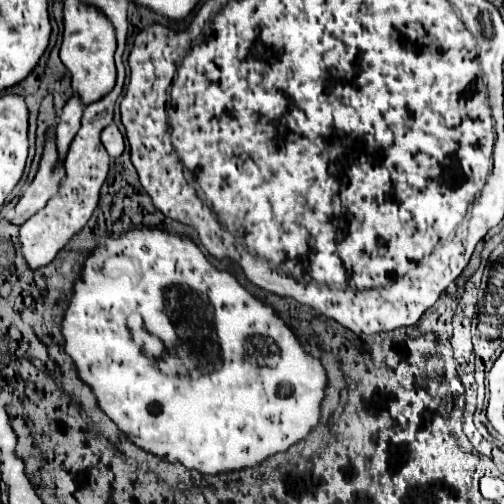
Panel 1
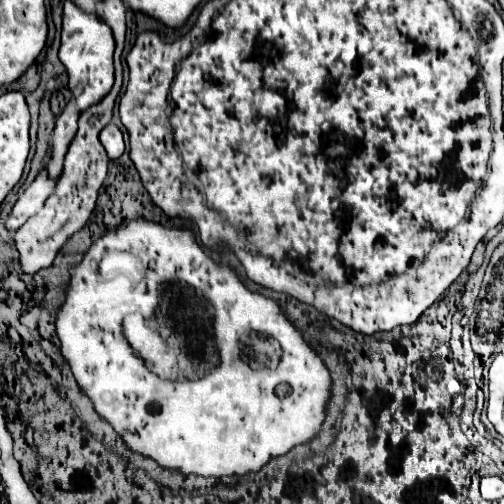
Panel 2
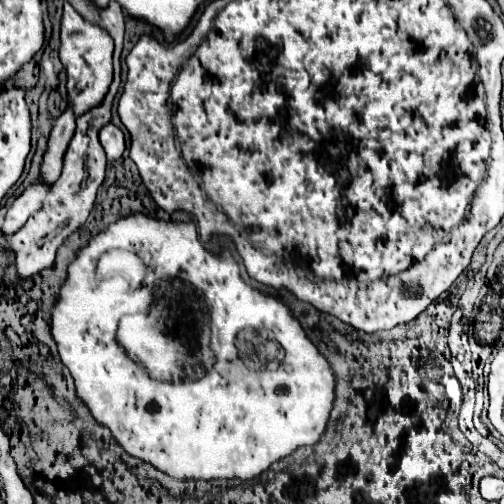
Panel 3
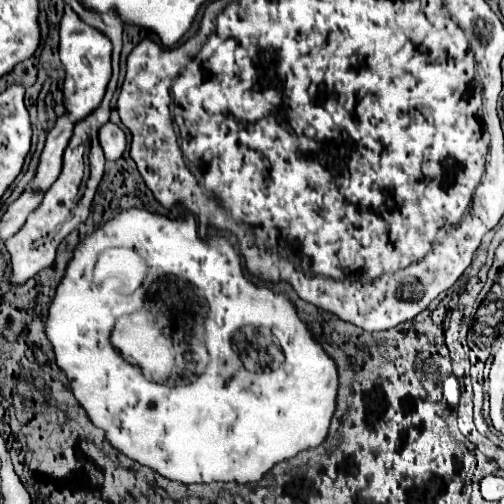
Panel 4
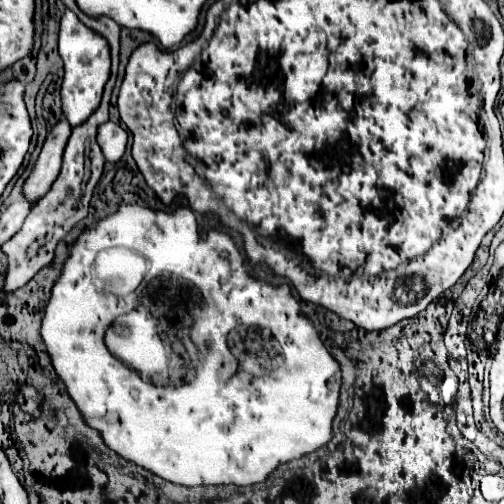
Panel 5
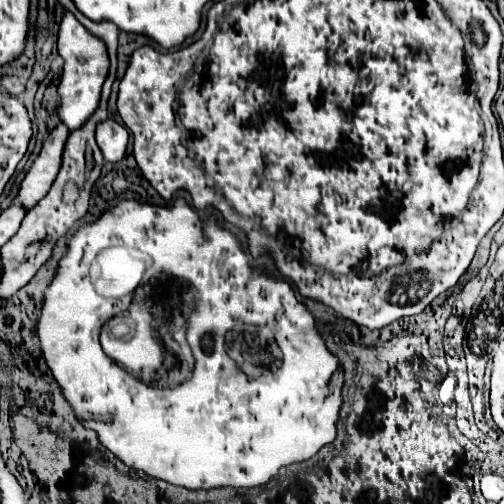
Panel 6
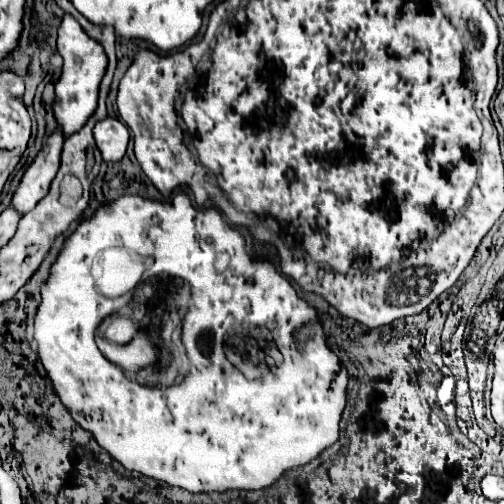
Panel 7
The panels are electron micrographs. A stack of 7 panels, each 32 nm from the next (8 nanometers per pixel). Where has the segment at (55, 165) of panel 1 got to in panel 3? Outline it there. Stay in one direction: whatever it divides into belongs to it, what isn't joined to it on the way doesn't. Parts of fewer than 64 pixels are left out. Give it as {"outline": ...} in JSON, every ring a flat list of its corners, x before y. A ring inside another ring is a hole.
{"outline":[[36,180,34,184,30,184,10,206,2,222,2,232,10,236,16,230,20,230,22,224,40,210,40,204,44,202,44,196,48,196,48,192,50,192,50,184,44,184,44,180]]}

